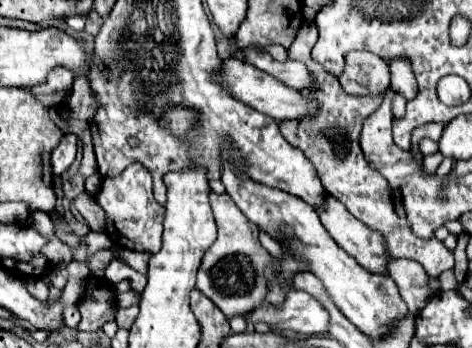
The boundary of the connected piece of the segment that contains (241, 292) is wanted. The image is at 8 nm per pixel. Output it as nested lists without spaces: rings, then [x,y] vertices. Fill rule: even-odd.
[[[211,193],[211,207],[217,221],[219,237],[217,241],[205,251],[199,273],[197,273],[197,289],[205,293],[227,317],[247,317],[253,309],[257,309],[267,293],[263,269],[265,265],[273,263],[273,257],[261,247],[259,243],[259,227],[251,223],[233,203],[233,199],[223,193]]]

